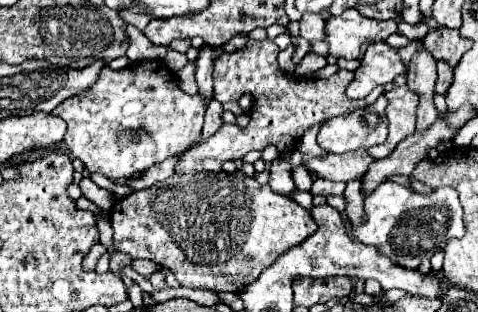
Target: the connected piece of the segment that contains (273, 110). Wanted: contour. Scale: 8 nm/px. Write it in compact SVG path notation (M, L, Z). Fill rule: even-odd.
M267 38L267 40L249 40L241 50L231 54L223 52L215 60L213 98L219 102L231 102L231 100L239 100L239 96L245 92L253 94L251 122L247 128L239 128L237 124L225 124L207 140L191 146L185 154L181 154L175 166L177 174L219 172L225 160L239 160L247 152L263 150L269 144L277 146L279 152L289 152L297 146L299 138L307 128L315 124L323 124L333 116L365 108L383 94L383 86L377 86L363 100L347 100L345 86L353 78L351 70L339 70L329 80L287 76L277 64L277 54L279 54L277 44Z

